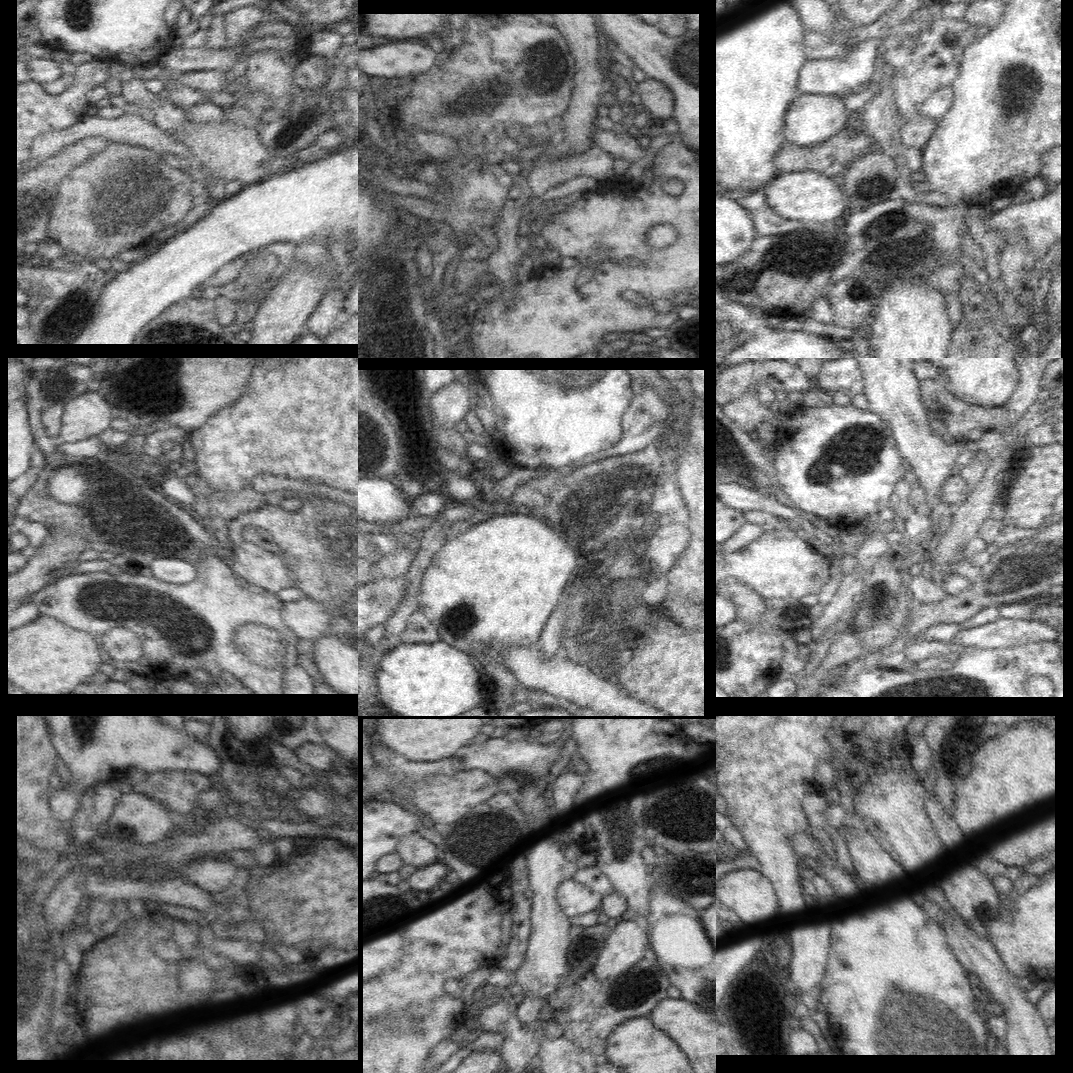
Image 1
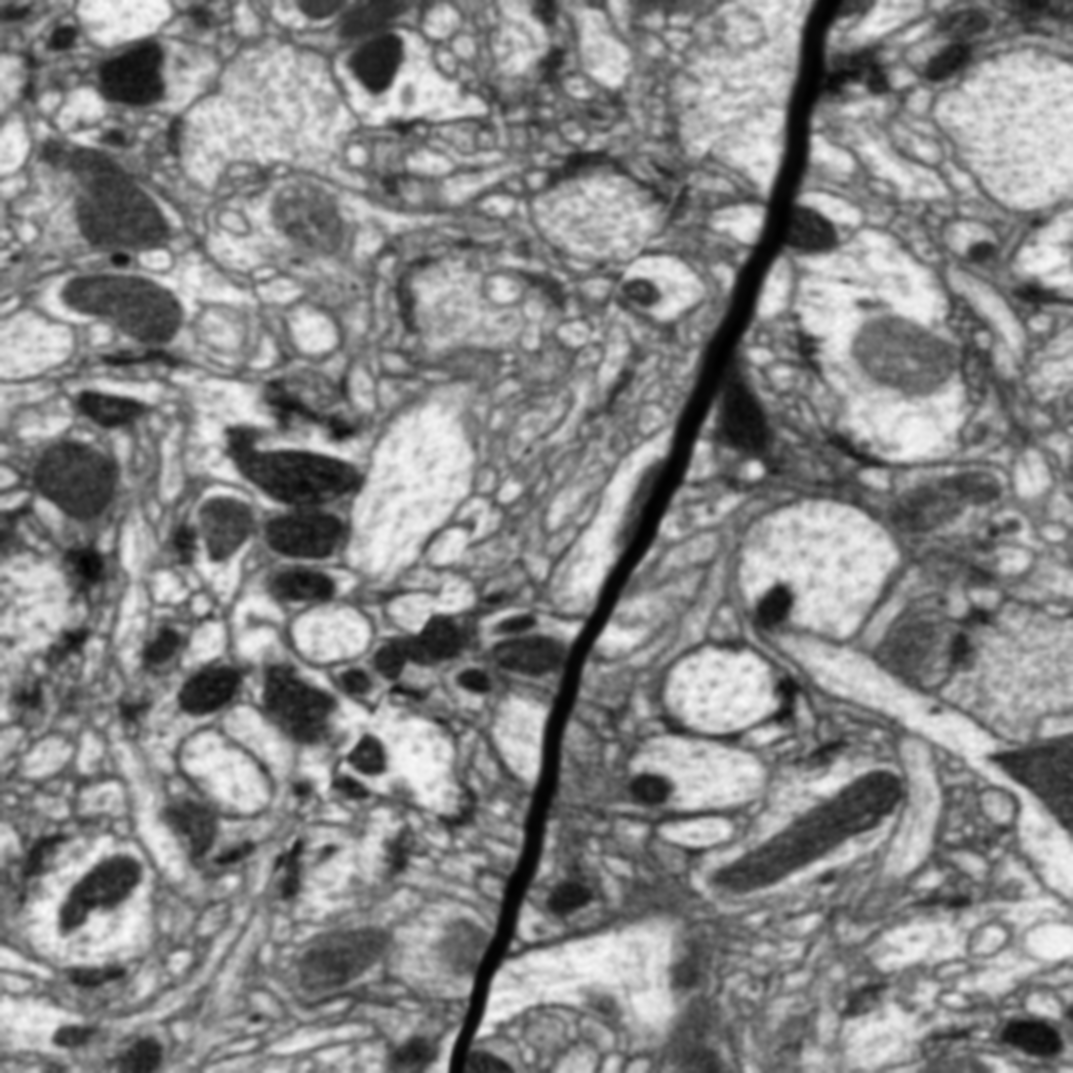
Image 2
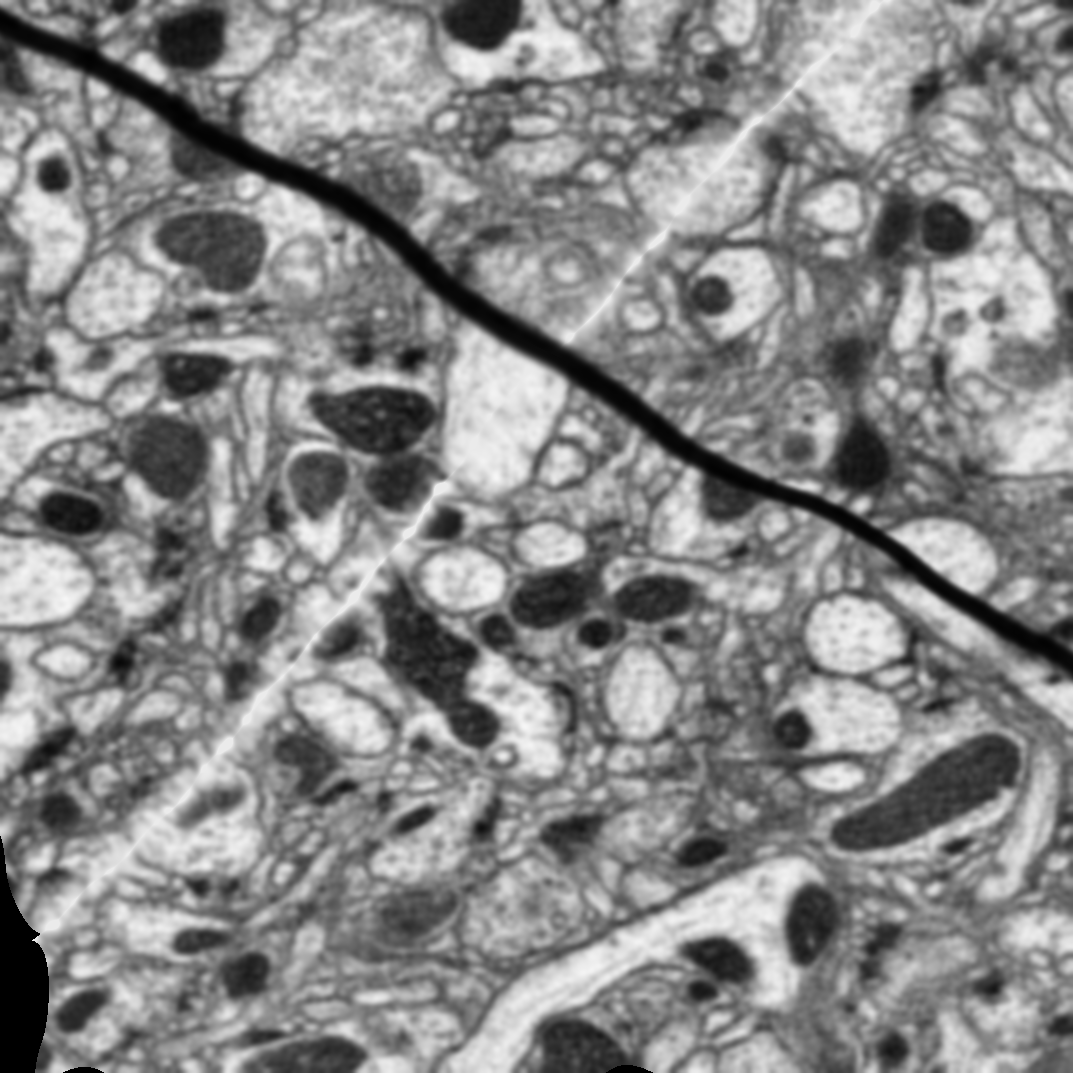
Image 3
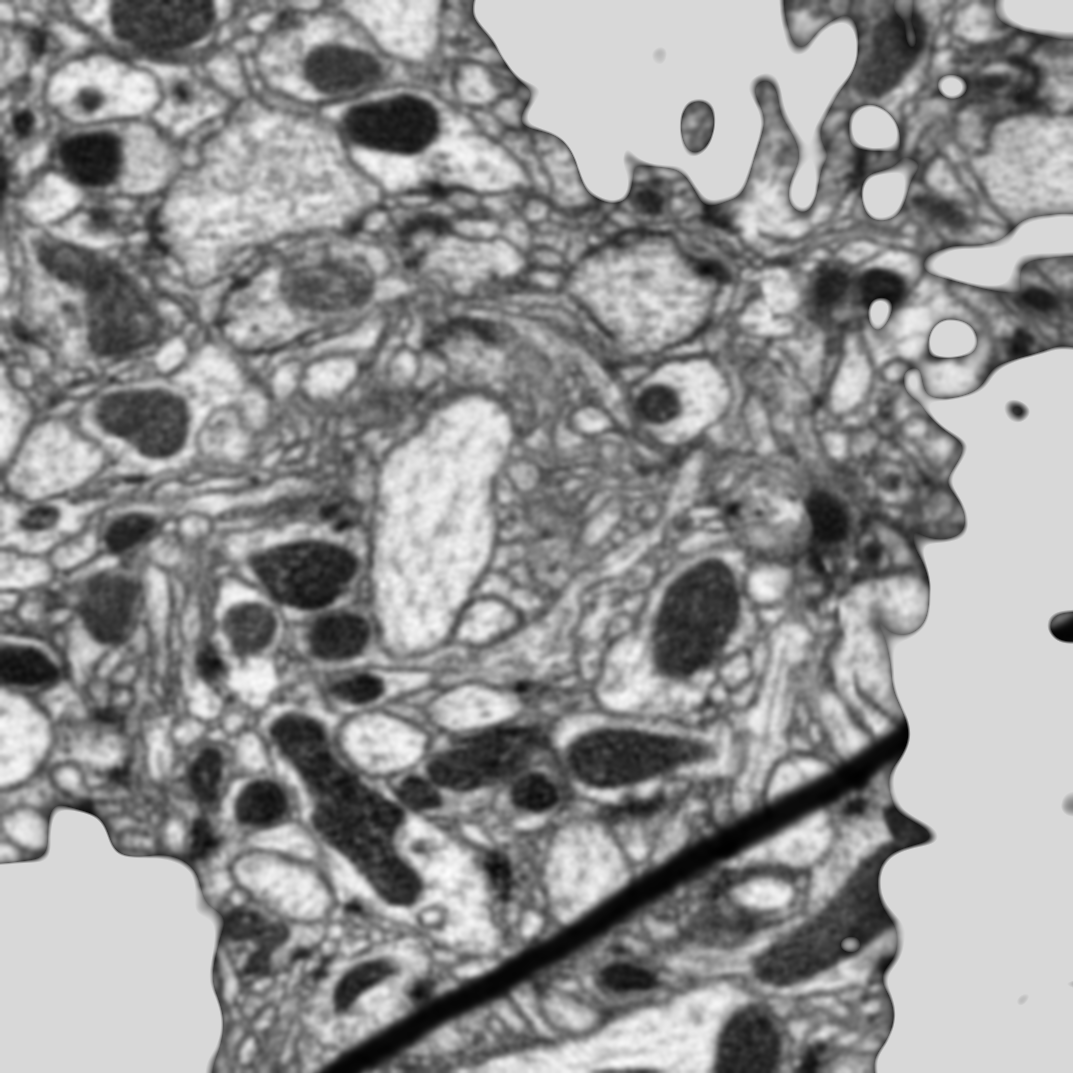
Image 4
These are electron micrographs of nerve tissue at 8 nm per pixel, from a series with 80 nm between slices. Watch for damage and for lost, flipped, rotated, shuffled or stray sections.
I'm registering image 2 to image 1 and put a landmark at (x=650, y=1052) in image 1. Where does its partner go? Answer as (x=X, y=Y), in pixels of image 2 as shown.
(x=224, y=762)

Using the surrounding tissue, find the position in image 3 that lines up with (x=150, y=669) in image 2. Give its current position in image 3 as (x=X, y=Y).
(x=250, y=636)

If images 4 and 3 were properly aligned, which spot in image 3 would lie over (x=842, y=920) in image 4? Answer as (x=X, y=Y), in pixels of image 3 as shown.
(x=916, y=803)

